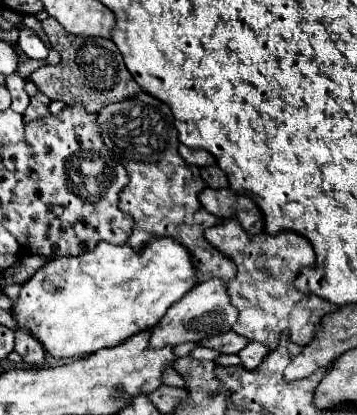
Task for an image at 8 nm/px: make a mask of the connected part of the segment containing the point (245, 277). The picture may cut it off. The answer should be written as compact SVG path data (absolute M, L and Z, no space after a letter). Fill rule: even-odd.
M228 217L220 225L206 229L204 235L216 249L220 249L236 263L236 275L234 281L230 281L228 291L232 305L236 305L240 311L238 321L232 325L238 335L274 349L280 335L288 329L294 343L306 345L318 333L322 317L338 309L332 303L314 301L294 287L294 279L298 277L300 269L316 265L312 245L302 235L294 231L270 235L264 231L262 235L258 233L250 237L250 233L246 233L242 225L234 221L234 217Z

